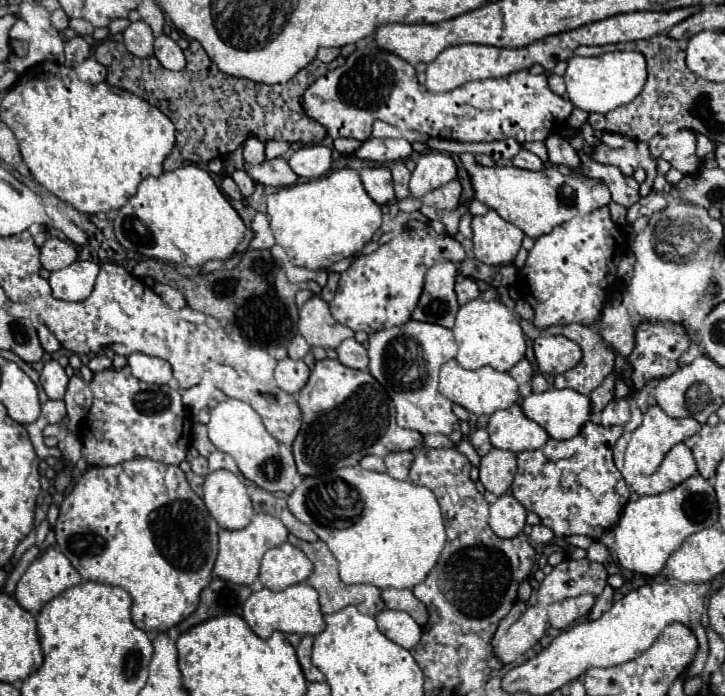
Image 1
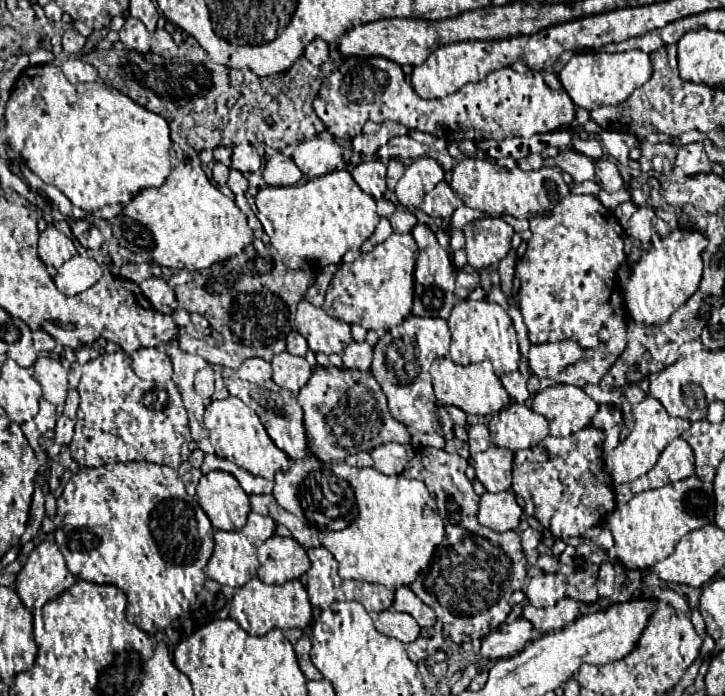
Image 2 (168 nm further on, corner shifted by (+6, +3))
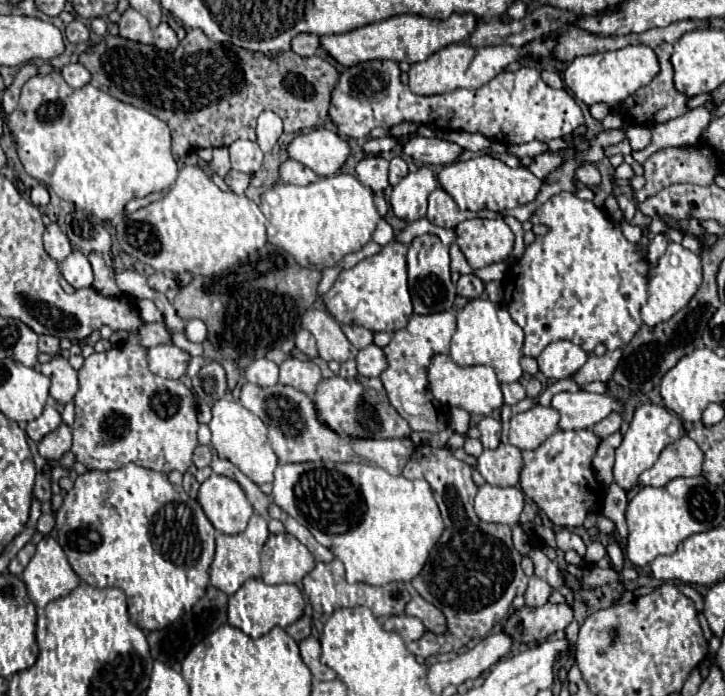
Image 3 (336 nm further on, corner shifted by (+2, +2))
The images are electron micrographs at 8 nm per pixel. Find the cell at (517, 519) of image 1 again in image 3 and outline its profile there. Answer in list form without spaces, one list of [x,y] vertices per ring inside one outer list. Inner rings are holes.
[[[484,483],[478,489],[474,509],[476,515],[486,523],[504,523],[504,525],[518,525],[520,513],[524,507],[524,495],[516,487],[500,489],[494,485]]]

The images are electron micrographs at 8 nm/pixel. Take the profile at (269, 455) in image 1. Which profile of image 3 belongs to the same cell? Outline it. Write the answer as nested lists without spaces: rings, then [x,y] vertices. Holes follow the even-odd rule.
[[[218,399],[212,405],[212,421],[208,427],[212,431],[212,447],[218,451],[220,457],[232,461],[256,485],[270,483],[274,479],[272,473],[278,465],[278,459],[268,443],[266,425],[262,423],[258,415],[250,413],[246,407],[242,407],[234,399]]]

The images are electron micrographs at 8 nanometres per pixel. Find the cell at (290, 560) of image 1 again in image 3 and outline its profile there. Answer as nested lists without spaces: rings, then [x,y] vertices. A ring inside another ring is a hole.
[[[290,533],[270,535],[262,549],[262,581],[268,585],[300,583],[314,565],[312,553]]]

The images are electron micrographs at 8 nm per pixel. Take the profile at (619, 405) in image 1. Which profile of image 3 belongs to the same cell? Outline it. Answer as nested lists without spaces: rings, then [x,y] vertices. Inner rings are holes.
[[[610,413],[610,415],[604,417],[600,423],[594,425],[594,433],[596,433],[600,439],[604,439],[604,437],[612,435],[614,431],[618,431],[620,425],[622,425],[622,417],[620,417],[618,413]]]

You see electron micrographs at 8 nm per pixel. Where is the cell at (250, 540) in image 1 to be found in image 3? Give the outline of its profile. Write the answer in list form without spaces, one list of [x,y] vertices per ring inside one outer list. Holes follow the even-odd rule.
[[[254,513],[250,517],[246,531],[242,531],[238,535],[218,533],[216,535],[216,557],[210,565],[210,583],[216,589],[224,591],[226,595],[234,595],[236,589],[240,589],[240,585],[244,585],[244,581],[248,581],[250,577],[258,577],[260,575],[260,551],[268,539],[268,535],[270,535],[268,521],[260,513]]]

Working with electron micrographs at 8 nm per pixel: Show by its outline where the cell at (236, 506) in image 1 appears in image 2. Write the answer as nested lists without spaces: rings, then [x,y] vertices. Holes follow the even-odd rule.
[[[226,472],[204,474],[196,486],[196,500],[216,530],[240,530],[250,514],[248,494]]]

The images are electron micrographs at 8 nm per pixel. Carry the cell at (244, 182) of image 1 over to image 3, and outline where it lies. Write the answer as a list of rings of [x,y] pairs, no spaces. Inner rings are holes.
[[[230,171],[226,177],[224,177],[226,185],[236,193],[236,195],[244,195],[244,191],[248,189],[250,185],[250,175],[246,173],[240,173],[240,171]]]

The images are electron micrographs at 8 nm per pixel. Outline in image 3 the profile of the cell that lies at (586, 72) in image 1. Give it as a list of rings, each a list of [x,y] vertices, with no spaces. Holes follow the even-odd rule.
[[[628,45],[618,51],[608,51],[602,55],[586,55],[586,57],[576,57],[564,71],[564,83],[566,87],[574,93],[574,97],[588,107],[594,103],[608,103],[608,105],[618,105],[636,89],[648,85],[656,73],[660,71],[658,59],[654,51],[646,45]]]

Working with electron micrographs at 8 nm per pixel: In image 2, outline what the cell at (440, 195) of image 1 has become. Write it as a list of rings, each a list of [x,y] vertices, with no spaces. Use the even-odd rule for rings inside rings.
[[[440,182],[432,192],[424,196],[420,210],[432,218],[446,220],[458,206],[462,206],[460,196],[456,196],[456,192],[452,192],[452,188],[446,182]]]

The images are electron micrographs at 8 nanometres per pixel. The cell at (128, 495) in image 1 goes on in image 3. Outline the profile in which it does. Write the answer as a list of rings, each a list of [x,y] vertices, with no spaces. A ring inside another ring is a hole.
[[[132,463],[122,467],[122,469],[116,469],[116,471],[86,471],[84,475],[80,475],[74,481],[74,487],[66,493],[62,507],[54,513],[54,517],[56,517],[56,529],[58,529],[58,543],[64,549],[72,569],[76,571],[76,575],[82,581],[86,581],[88,585],[92,585],[92,587],[120,587],[126,593],[126,597],[128,597],[130,619],[140,629],[154,631],[154,629],[168,627],[170,623],[174,623],[176,619],[180,619],[184,615],[186,607],[194,605],[204,595],[204,589],[206,589],[206,585],[210,581],[208,567],[210,567],[212,557],[214,557],[214,547],[216,547],[214,533],[216,533],[216,529],[212,527],[208,517],[204,515],[200,503],[196,499],[192,499],[180,485],[170,483],[166,473],[158,473],[158,471],[152,471],[152,469],[146,469],[146,467],[140,467],[140,465],[132,465]]]

